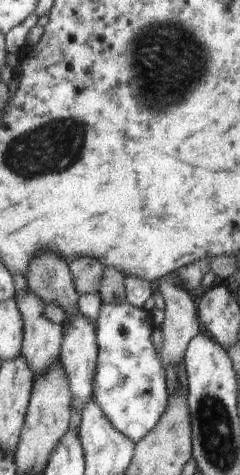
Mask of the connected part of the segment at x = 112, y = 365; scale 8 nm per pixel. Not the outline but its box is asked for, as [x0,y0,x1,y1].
[94,301,168,443]

